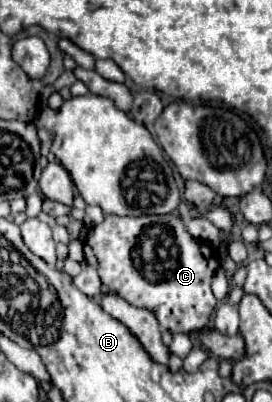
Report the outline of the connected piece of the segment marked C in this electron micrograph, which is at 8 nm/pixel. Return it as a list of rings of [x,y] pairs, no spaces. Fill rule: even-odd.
[[[107,215],[103,223],[89,231],[85,251],[93,253],[101,283],[117,291],[127,303],[155,313],[161,327],[171,333],[197,333],[207,327],[217,305],[211,293],[211,279],[219,267],[219,257],[193,239],[179,215]]]

